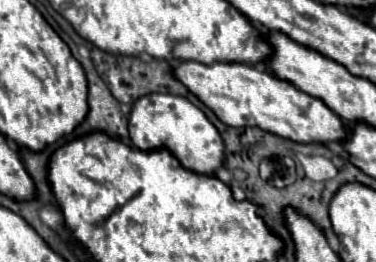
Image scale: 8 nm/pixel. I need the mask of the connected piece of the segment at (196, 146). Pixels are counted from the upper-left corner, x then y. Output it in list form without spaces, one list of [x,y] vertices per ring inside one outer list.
[[[151,93],[139,97],[129,115],[129,137],[133,145],[141,151],[167,149],[185,169],[201,175],[213,175],[223,165],[225,143],[217,127],[205,117],[205,113],[195,107],[189,99],[169,93]]]

